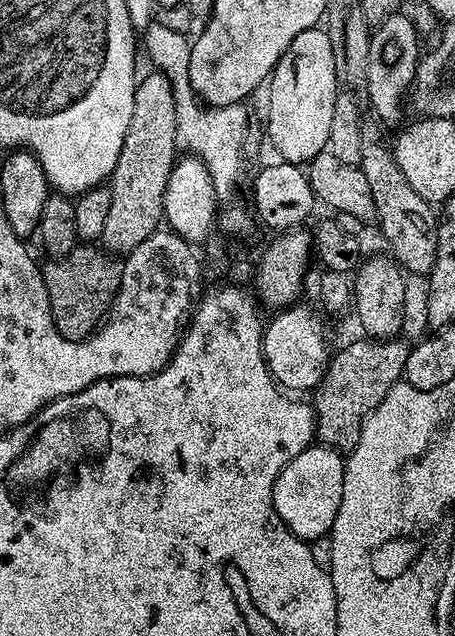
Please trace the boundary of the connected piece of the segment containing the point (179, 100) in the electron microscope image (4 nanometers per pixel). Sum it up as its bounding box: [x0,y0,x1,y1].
[142,18,247,197]

